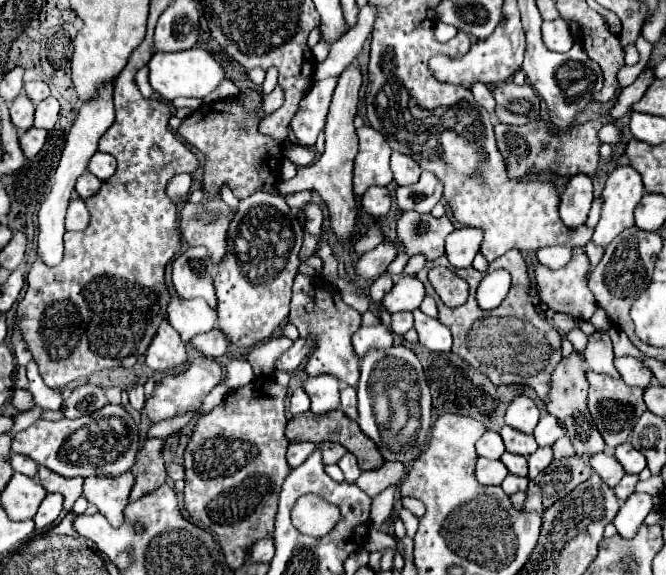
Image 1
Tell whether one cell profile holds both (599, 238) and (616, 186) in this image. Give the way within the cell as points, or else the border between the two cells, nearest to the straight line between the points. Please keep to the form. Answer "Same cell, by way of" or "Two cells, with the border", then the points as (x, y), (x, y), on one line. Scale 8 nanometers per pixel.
Same cell, by way of (615, 212)

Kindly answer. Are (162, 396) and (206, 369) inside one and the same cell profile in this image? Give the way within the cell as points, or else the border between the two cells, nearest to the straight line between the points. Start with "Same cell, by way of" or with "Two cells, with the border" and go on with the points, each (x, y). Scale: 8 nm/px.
Same cell, by way of (185, 391)

